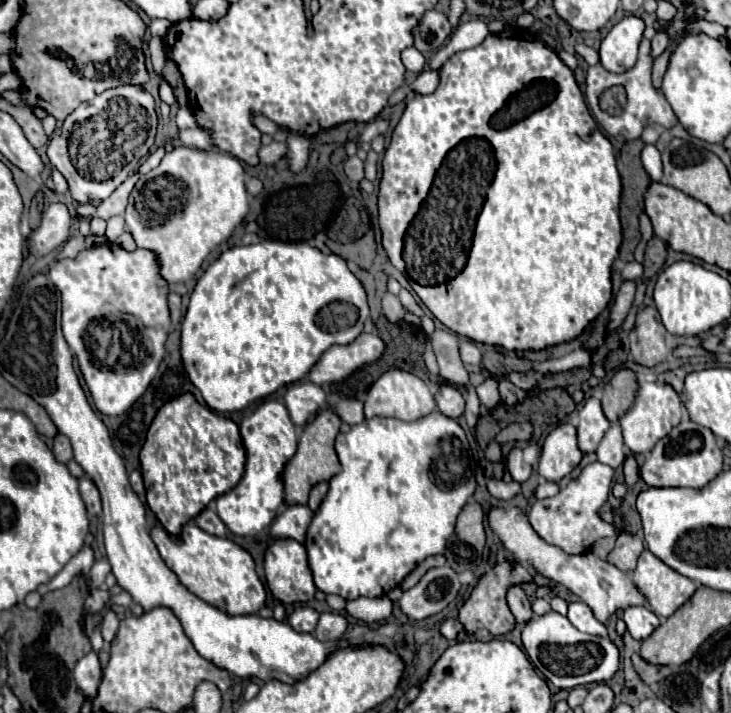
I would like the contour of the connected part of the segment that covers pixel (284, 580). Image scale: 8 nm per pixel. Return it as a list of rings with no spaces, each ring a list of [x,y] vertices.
[[[275,540],[265,552],[265,578],[271,594],[283,604],[297,604],[313,600],[317,588],[313,582],[313,572],[307,562],[307,550],[297,540]]]

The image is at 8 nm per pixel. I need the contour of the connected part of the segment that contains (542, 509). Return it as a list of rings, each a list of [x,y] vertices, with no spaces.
[[[593,462],[585,466],[579,478],[571,480],[557,496],[537,500],[529,510],[529,522],[533,530],[553,546],[563,548],[567,554],[583,554],[591,548],[591,544],[603,536],[615,536],[611,524],[605,524],[599,518],[599,508],[605,504],[615,470],[607,464]]]

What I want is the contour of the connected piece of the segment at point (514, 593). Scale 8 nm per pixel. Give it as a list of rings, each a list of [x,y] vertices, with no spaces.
[[[513,586],[507,594],[507,602],[509,602],[509,608],[515,616],[515,620],[519,624],[527,624],[533,616],[533,610],[531,610],[531,602],[527,600],[525,592],[521,590],[521,586]]]

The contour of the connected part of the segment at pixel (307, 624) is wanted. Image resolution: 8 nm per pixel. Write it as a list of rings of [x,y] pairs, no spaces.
[[[299,606],[289,616],[289,624],[297,632],[313,632],[317,626],[317,620],[319,620],[319,614],[309,606]]]

